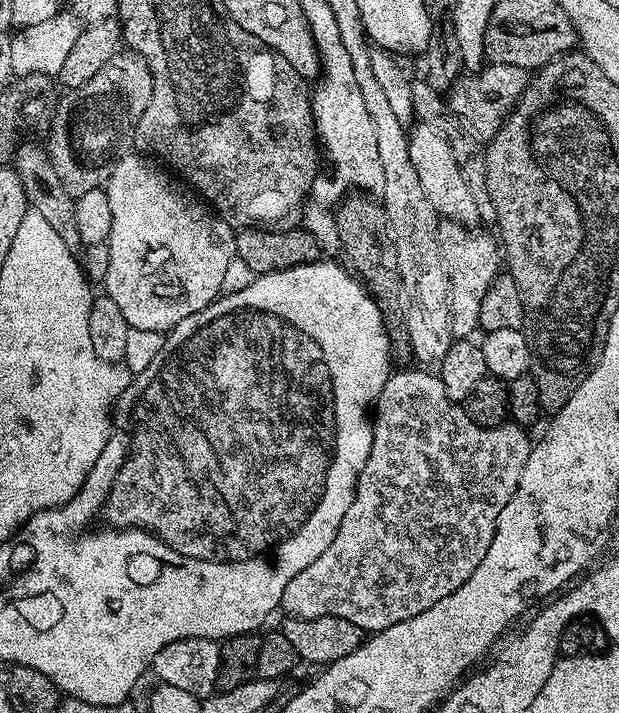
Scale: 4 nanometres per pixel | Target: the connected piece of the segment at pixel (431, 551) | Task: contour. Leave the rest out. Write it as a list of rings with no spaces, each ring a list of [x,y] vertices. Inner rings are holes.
[[[420,370],[424,372],[400,372],[393,371],[388,377],[386,386],[382,386],[382,394],[378,394],[374,405],[374,415],[371,417],[372,422],[372,445],[370,446],[370,458],[366,458],[366,466],[362,466],[362,474],[356,483],[356,493],[354,494],[354,502],[350,502],[350,510],[346,510],[346,518],[342,518],[342,526],[338,526],[338,534],[334,534],[334,542],[330,542],[330,546],[326,546],[326,550],[318,557],[314,558],[314,562],[310,562],[310,566],[306,566],[306,570],[302,570],[300,574],[294,574],[294,578],[290,578],[290,582],[286,585],[286,590],[282,594],[282,602],[280,608],[287,613],[288,616],[297,616],[298,618],[322,618],[323,616],[337,616],[338,618],[346,618],[346,622],[354,622],[354,626],[363,628],[365,633],[381,632],[390,626],[394,626],[398,622],[406,622],[406,618],[414,618],[414,614],[422,614],[422,610],[430,610],[430,606],[434,606],[434,602],[442,602],[442,598],[446,598],[446,594],[454,594],[454,590],[458,590],[458,586],[462,586],[462,582],[466,582],[474,570],[478,570],[478,562],[482,562],[482,558],[486,558],[486,550],[490,550],[490,542],[496,533],[496,523],[498,522],[498,514],[502,514],[502,506],[506,506],[506,502],[510,502],[510,498],[514,494],[514,490],[518,486],[518,478],[522,478],[522,466],[526,466],[526,458],[532,453],[533,441],[528,440],[528,432],[515,422],[505,422],[499,424],[497,428],[483,428],[474,424],[465,413],[463,407],[457,401],[451,400],[446,394],[446,386],[442,386],[439,375],[430,373],[428,370]]]

